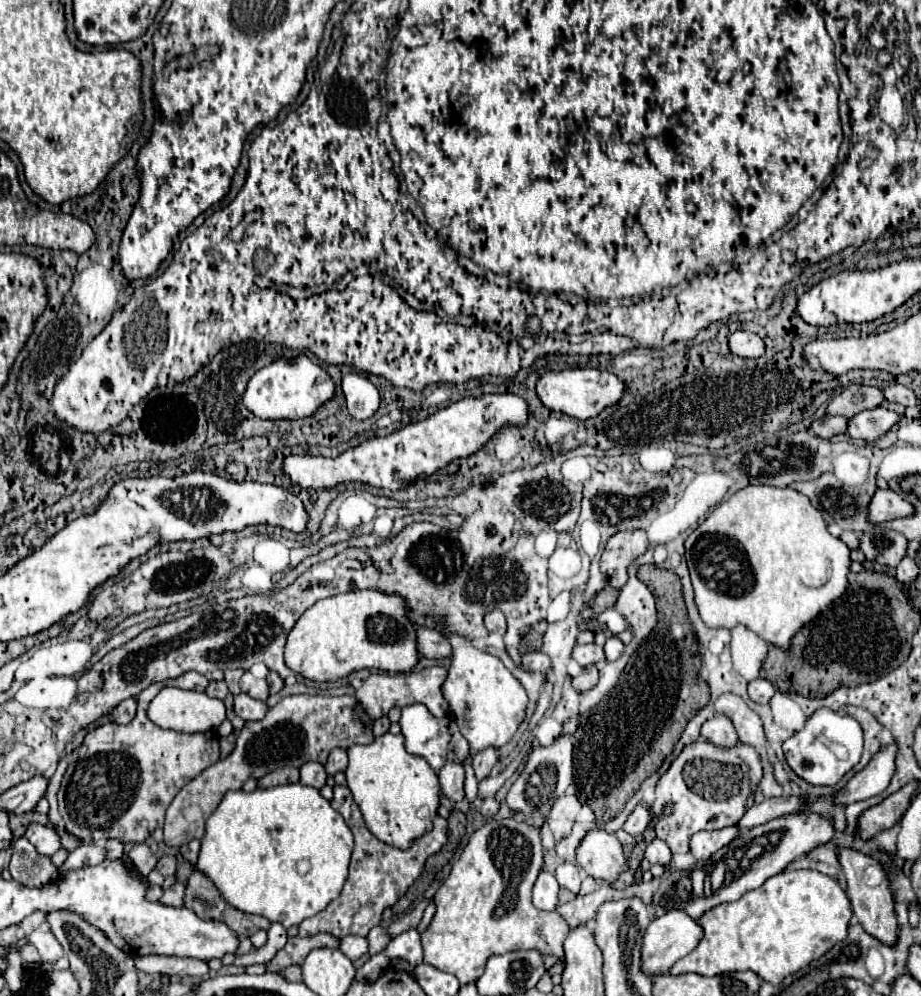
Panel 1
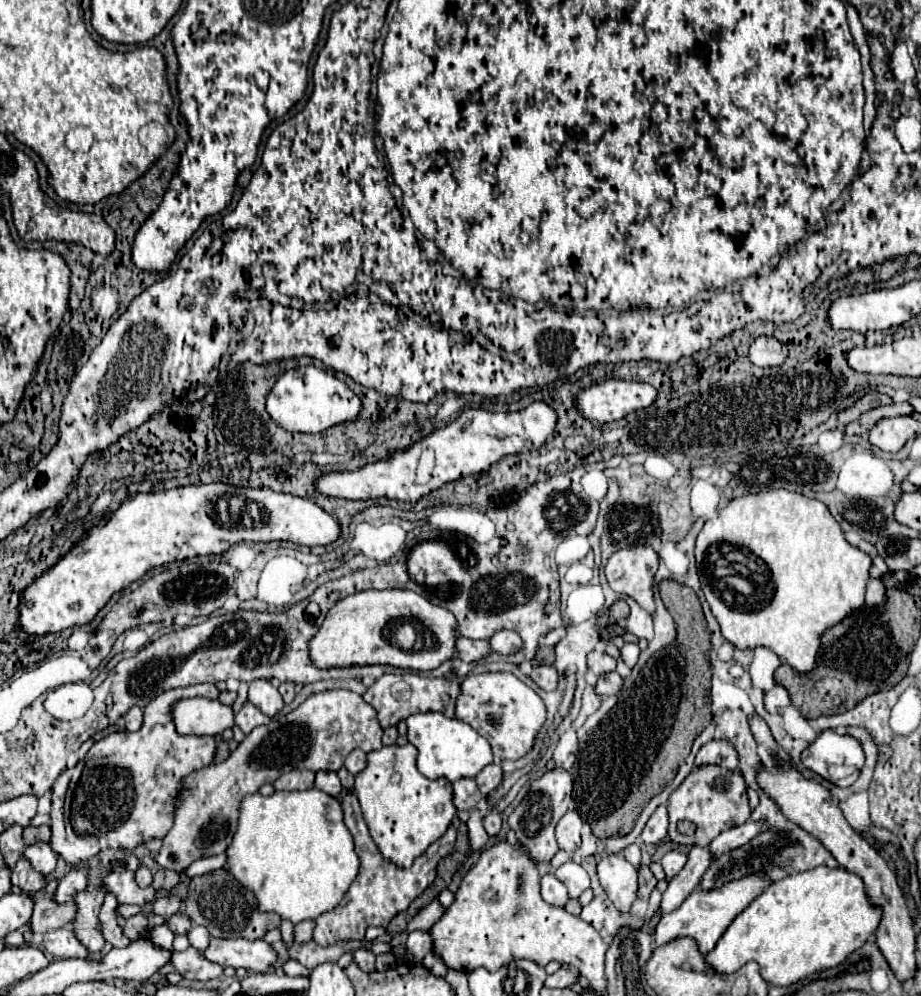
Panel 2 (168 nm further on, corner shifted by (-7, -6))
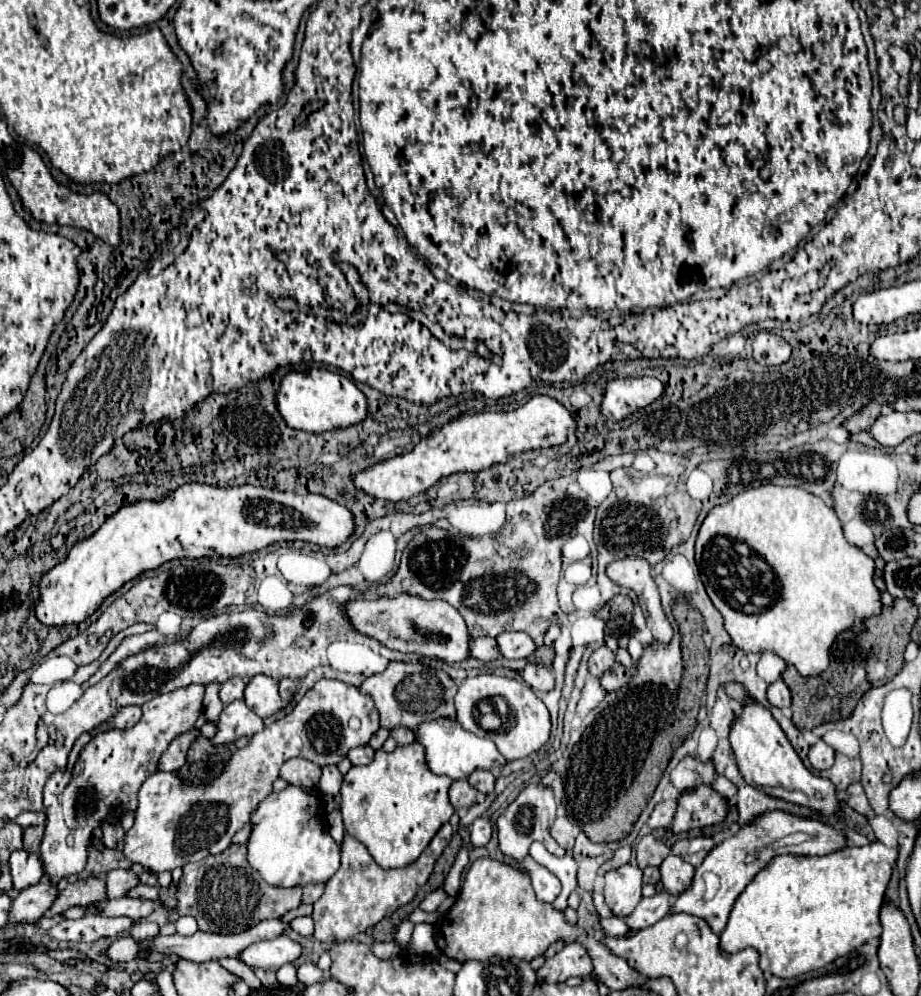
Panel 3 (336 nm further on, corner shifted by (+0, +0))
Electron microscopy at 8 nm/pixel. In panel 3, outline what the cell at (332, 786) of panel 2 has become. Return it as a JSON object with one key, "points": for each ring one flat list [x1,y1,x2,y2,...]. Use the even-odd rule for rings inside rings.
{"points":[[327,765,327,767,321,769,321,777,319,777,317,789,323,795,337,797,339,795,339,789,341,789,341,783,343,783,343,775,339,773,337,765]]}

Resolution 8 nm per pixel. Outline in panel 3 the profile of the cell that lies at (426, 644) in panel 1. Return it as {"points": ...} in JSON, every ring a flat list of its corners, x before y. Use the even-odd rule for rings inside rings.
{"points":[[477,637,469,643,469,655,481,661,493,661,499,657,497,641,493,637]]}

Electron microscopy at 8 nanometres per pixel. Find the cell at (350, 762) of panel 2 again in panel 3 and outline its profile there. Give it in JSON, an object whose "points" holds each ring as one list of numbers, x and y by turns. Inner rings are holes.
{"points":[[369,745,365,747,353,747,349,753,347,753,347,759,353,763,353,765,367,765,369,761,373,761,373,749]]}

